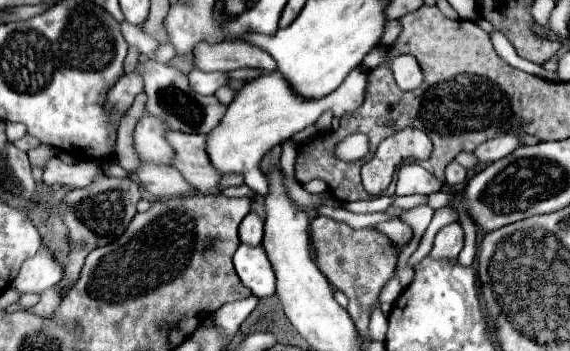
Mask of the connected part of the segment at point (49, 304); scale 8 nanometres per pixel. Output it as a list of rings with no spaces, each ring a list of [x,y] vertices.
[[[49,290],[49,292],[45,292],[43,296],[41,296],[41,302],[37,304],[37,306],[33,306],[31,308],[31,312],[33,314],[39,314],[39,316],[51,316],[51,312],[57,308],[57,304],[61,302],[61,296],[55,292],[55,290]]]

